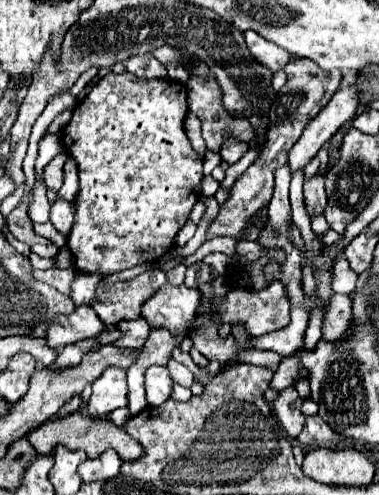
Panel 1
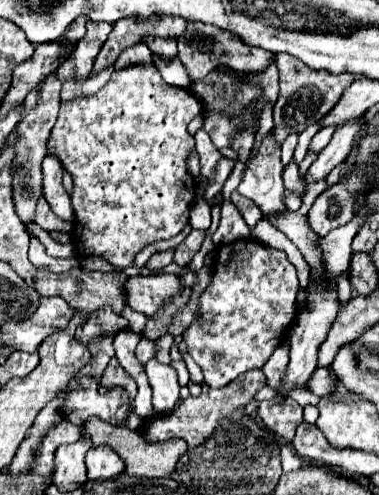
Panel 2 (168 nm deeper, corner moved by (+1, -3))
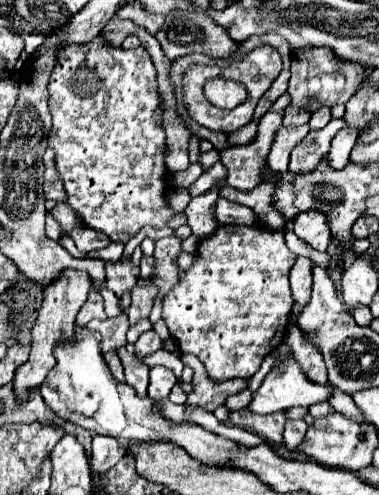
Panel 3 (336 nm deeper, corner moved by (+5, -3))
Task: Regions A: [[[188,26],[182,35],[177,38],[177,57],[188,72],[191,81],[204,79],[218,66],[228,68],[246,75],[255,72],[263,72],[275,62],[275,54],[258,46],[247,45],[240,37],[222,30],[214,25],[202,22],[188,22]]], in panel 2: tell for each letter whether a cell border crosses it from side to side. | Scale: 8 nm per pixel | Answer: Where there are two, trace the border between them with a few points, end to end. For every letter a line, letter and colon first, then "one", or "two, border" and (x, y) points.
A: one

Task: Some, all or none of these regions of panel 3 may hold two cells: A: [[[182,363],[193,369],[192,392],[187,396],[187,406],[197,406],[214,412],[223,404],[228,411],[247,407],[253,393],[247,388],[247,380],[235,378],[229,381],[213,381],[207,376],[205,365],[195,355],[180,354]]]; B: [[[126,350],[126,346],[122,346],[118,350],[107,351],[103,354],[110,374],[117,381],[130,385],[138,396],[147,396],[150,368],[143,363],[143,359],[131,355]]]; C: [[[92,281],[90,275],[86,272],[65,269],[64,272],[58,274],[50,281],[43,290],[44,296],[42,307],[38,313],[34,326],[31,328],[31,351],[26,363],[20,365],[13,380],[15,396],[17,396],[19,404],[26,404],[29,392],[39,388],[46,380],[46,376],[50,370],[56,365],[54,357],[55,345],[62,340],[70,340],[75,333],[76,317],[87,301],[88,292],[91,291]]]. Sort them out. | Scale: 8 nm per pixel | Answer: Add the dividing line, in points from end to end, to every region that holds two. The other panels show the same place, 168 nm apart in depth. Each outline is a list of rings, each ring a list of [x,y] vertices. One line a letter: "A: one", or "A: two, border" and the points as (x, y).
A: two, border (247, 388), (230, 395), (223, 404)
B: two, border (117, 350), (116, 354), (123, 368), (125, 381)
C: one

